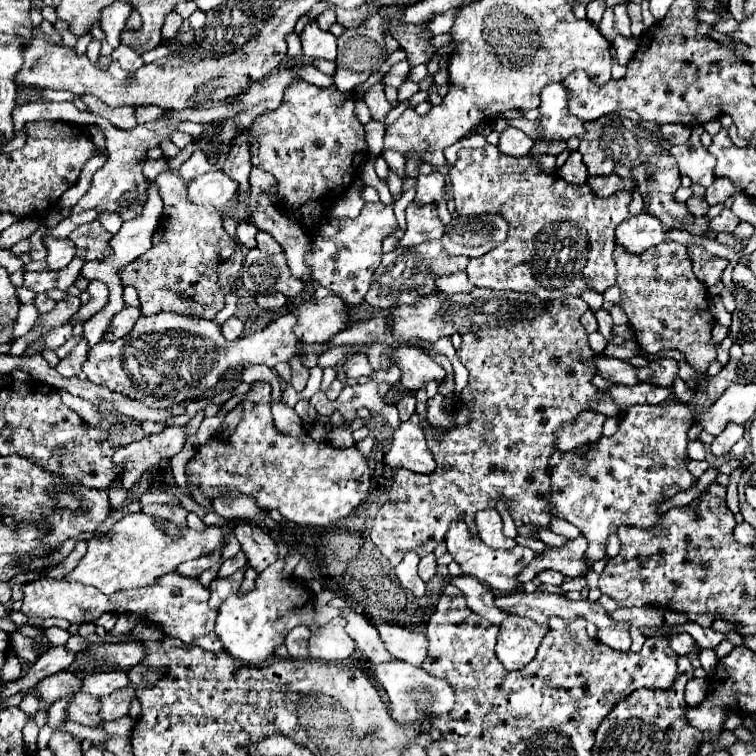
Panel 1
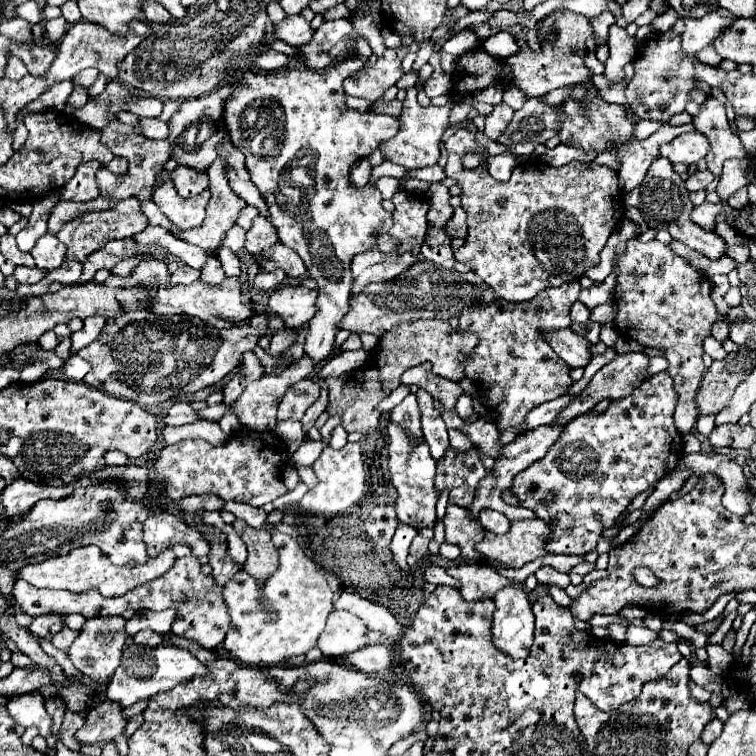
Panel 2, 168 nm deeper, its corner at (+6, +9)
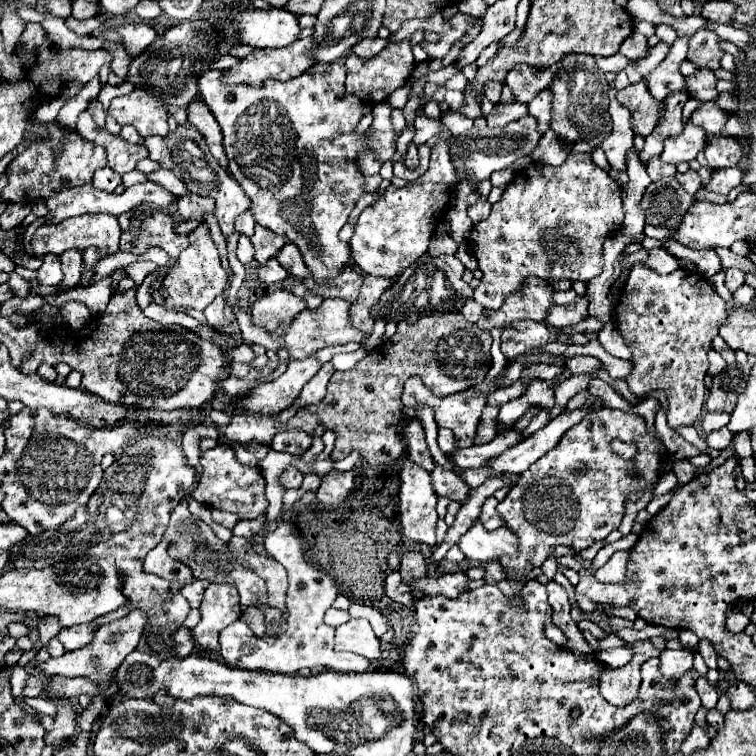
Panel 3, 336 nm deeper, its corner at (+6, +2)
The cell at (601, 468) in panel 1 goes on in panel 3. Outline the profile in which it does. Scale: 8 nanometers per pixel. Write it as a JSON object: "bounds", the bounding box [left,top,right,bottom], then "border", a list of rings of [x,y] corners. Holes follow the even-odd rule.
{"bounds":[498,406,664,582],"border":[[[604,406],[586,416],[586,420],[574,424],[556,448],[520,474],[518,484],[512,486],[508,496],[498,504],[498,514],[502,514],[504,526],[518,536],[518,556],[504,556],[500,560],[512,574],[510,580],[514,582],[532,568],[542,566],[558,544],[580,552],[594,542],[604,540],[620,526],[628,494],[658,482],[656,468],[662,466],[664,454],[664,444],[646,432],[642,416]],[[614,438],[636,442],[638,454],[632,460],[616,456],[610,450]],[[630,468],[638,468],[638,476],[630,476]]]}

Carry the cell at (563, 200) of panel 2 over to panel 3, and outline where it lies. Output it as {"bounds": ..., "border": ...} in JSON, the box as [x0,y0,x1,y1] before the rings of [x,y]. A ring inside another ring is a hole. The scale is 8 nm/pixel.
{"bounds":[470,152,624,310],"border":[[[582,152],[570,154],[570,156],[566,158],[566,162],[564,162],[562,166],[558,166],[558,168],[546,166],[546,164],[530,164],[528,168],[516,172],[516,178],[506,186],[506,190],[504,190],[504,194],[502,194],[502,200],[492,206],[490,216],[488,216],[486,220],[474,224],[474,228],[472,228],[470,248],[472,248],[472,252],[474,252],[476,260],[478,260],[478,268],[480,268],[482,274],[484,274],[482,280],[480,280],[480,284],[478,284],[478,288],[474,290],[474,300],[480,302],[484,308],[496,310],[496,308],[502,306],[502,300],[506,300],[508,294],[512,294],[512,292],[516,292],[518,288],[522,288],[524,278],[526,278],[528,274],[534,274],[534,276],[538,276],[538,278],[542,278],[542,280],[550,280],[550,278],[560,280],[560,278],[566,278],[566,280],[572,280],[572,282],[574,282],[574,280],[588,282],[588,280],[592,280],[594,276],[598,276],[598,274],[602,272],[602,268],[604,268],[602,244],[604,244],[604,240],[606,240],[614,230],[618,230],[618,228],[622,226],[622,220],[624,220],[620,192],[622,192],[622,188],[616,184],[616,180],[614,180],[612,176],[608,176],[608,172],[604,172],[602,168],[598,168],[598,166],[590,160],[590,154],[582,154]]]}

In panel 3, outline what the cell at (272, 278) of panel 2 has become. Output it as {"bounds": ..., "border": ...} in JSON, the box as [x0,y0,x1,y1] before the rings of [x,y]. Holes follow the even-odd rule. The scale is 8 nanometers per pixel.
{"bounds":[258,258,288,284],"border":[[[270,258],[264,266],[258,268],[258,278],[266,284],[274,284],[274,282],[282,282],[288,276],[288,272],[280,266],[280,262],[276,258]]]}

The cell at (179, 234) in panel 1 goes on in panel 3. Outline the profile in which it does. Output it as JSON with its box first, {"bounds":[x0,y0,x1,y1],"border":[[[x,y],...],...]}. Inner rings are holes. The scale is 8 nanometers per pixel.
{"bounds":[178,194,214,220],"border":[[[186,194],[182,198],[178,198],[178,214],[184,220],[190,218],[202,218],[204,212],[214,212],[214,200],[212,198],[204,198],[204,196],[196,196],[196,194]]]}

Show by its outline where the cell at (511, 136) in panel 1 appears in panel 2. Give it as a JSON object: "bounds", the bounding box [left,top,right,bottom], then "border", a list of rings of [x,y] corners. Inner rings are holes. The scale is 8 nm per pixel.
{"bounds":[484,103,514,141],"border":[[[504,103],[496,105],[494,111],[486,117],[486,129],[484,129],[486,139],[498,141],[498,137],[506,131],[506,125],[510,123],[512,113],[514,113],[514,111],[512,111],[508,105],[504,105]]]}

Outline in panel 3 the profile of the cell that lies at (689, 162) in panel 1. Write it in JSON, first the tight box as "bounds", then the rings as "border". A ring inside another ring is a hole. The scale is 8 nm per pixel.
{"bounds":[662,122,706,164],"border":[[[686,122],[684,130],[678,136],[670,136],[664,140],[664,152],[662,160],[670,164],[678,162],[690,162],[702,152],[706,146],[706,134],[696,124]]]}

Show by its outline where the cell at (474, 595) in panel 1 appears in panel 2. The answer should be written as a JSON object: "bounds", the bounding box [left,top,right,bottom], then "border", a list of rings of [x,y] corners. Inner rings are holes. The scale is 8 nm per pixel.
{"bounds":[424,565,458,587],"border":[[[432,565],[432,567],[426,567],[424,575],[426,575],[426,581],[428,581],[428,583],[458,587],[458,581],[454,581],[454,577],[450,577],[450,575],[446,573],[446,569],[444,569],[444,567],[436,567],[436,565]]]}

